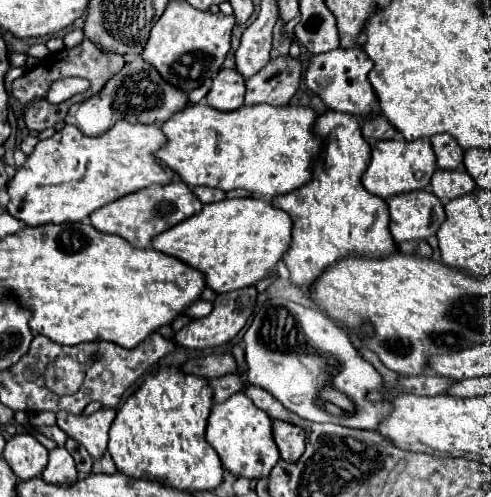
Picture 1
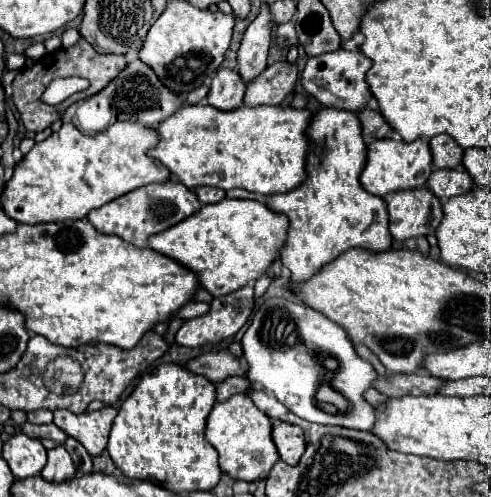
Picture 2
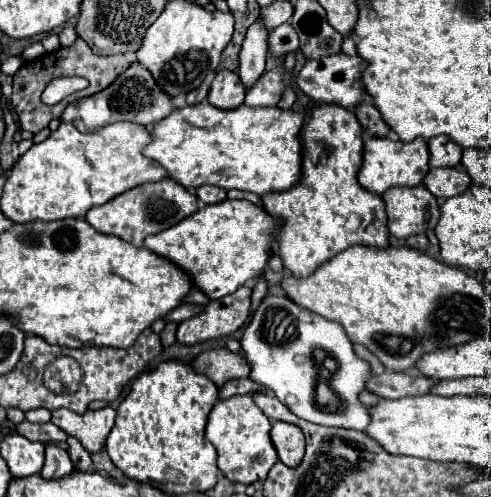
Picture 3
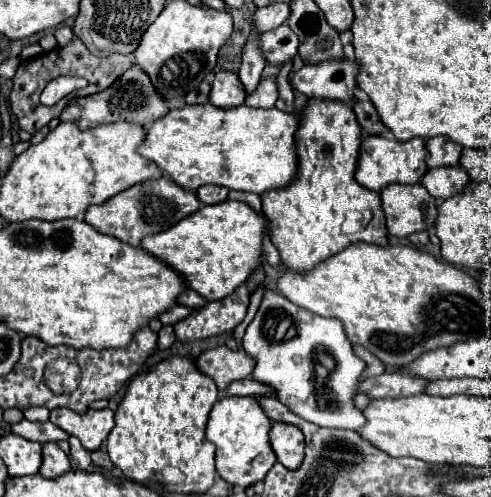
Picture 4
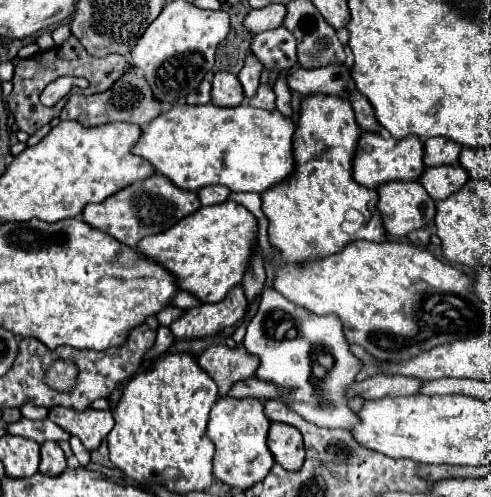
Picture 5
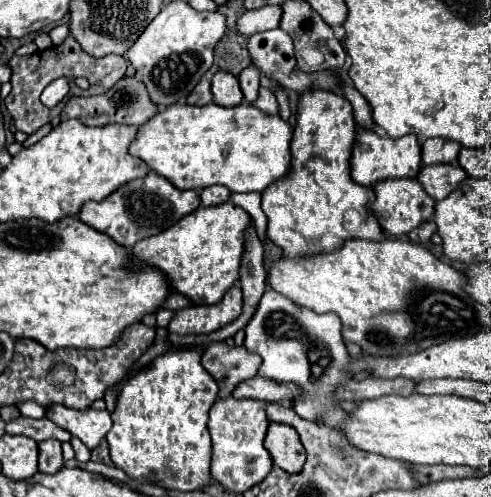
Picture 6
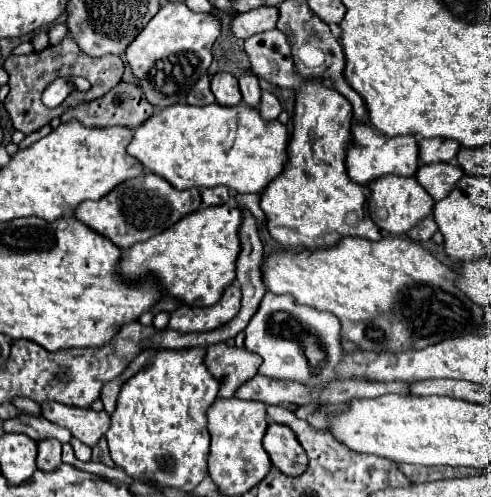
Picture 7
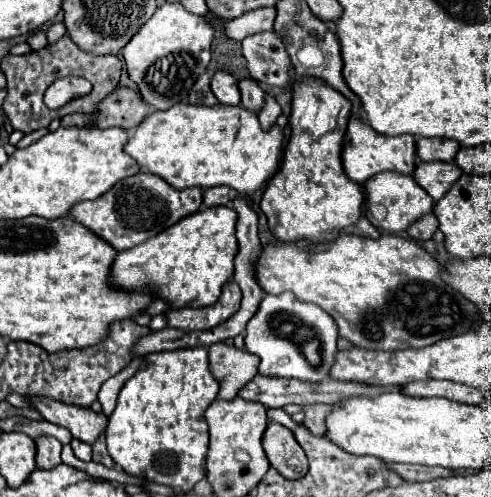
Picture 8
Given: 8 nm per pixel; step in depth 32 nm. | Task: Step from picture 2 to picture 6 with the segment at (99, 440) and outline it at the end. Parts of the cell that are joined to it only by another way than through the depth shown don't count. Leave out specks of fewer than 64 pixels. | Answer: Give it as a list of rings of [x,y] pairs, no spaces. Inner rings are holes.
[[[62,404],[46,406],[46,418],[68,430],[72,436],[80,438],[90,450],[98,446],[98,442],[108,434],[112,426],[108,410],[76,410]]]

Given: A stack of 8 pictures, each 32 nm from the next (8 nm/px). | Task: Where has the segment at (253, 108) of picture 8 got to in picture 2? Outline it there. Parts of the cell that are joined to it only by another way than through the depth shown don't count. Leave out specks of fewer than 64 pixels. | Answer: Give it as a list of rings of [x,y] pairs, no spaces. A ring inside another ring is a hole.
[[[262,4],[258,18],[246,28],[246,34],[238,50],[238,74],[242,76],[246,84],[252,82],[266,68],[266,58],[270,50],[270,34],[272,34],[268,8],[270,6]]]

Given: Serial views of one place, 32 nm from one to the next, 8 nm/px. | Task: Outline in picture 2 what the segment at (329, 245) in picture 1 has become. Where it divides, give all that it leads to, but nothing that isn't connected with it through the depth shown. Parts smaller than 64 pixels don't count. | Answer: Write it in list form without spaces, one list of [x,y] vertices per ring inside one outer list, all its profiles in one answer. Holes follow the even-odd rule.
[[[322,106],[310,120],[308,140],[312,148],[306,158],[306,180],[290,192],[266,198],[268,208],[288,216],[288,234],[280,250],[280,260],[292,272],[294,282],[308,280],[352,246],[374,252],[392,248],[386,204],[380,196],[366,192],[358,180],[366,164],[366,144],[358,116]]]

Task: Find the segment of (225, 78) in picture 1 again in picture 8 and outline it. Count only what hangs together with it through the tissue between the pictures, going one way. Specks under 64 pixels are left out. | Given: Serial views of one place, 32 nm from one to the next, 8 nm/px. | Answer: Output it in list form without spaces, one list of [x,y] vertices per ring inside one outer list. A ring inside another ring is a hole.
[[[216,72],[212,76],[210,88],[212,88],[212,92],[214,92],[214,96],[218,98],[220,104],[230,104],[230,106],[240,104],[238,80],[232,74],[228,74],[228,72]]]

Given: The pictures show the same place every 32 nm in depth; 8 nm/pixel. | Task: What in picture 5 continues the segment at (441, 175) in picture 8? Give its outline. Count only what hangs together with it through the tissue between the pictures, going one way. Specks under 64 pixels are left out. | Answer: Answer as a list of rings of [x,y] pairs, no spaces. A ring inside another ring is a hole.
[[[436,166],[426,168],[418,182],[434,200],[444,200],[452,192],[458,192],[462,184],[468,180],[468,174],[460,166]]]

